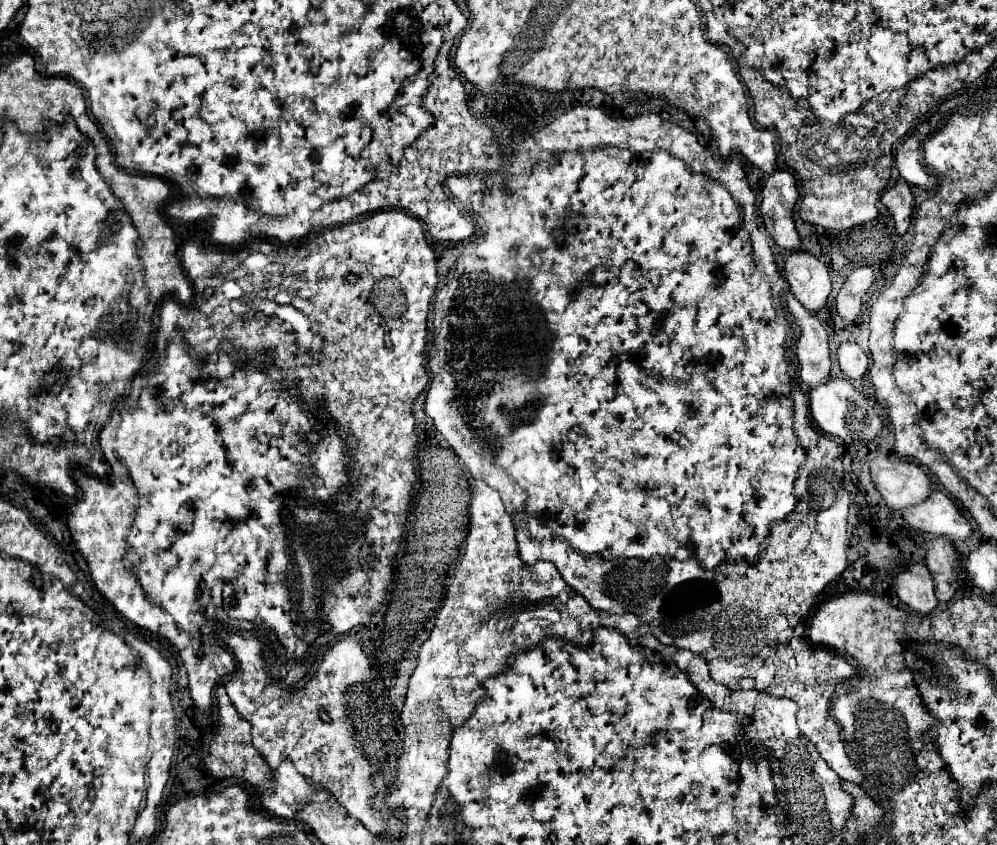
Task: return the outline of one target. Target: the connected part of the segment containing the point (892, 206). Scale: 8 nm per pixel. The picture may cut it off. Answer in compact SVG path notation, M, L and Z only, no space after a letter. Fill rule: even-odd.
M897 179L895 185L883 193L881 203L893 215L896 231L903 235L909 229L913 216L913 193L910 186L903 179Z

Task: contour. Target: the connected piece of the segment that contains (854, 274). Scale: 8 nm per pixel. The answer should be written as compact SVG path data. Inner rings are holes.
M861 265L851 271L851 275L845 279L839 295L837 295L837 311L845 321L855 321L861 311L861 301L867 289L871 287L875 275L873 269L867 265Z

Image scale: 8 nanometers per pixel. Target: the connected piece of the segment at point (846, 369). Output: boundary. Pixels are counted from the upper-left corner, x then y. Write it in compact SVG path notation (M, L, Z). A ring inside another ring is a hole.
M843 341L837 347L837 361L841 371L851 377L851 379L859 379L867 373L867 365L869 365L869 357L865 355L865 351L853 343L853 341Z

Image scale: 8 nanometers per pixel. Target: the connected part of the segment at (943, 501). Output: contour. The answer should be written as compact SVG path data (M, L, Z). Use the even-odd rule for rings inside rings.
M933 491L925 501L903 509L901 515L909 527L921 529L929 535L943 535L965 541L973 531L959 507L941 491Z

